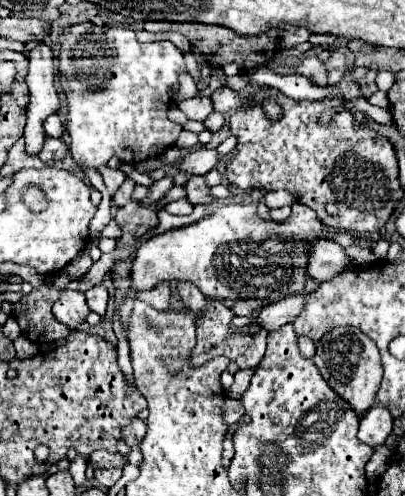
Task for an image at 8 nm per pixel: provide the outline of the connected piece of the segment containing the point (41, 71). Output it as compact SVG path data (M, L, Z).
M37 42L37 46L29 52L29 74L25 76L25 82L29 86L29 106L23 136L27 142L27 152L37 154L45 138L43 122L49 114L57 112L61 106L53 84L55 82L53 52L45 42Z

